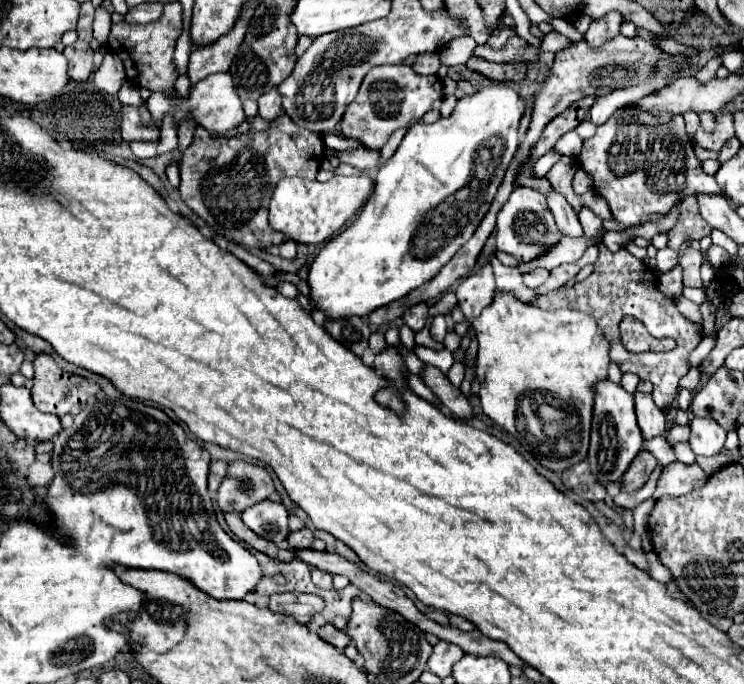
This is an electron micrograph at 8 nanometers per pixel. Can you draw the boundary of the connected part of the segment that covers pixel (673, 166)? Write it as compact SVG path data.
M626 108L616 116L624 122L624 126L600 126L590 140L582 142L582 150L576 156L576 164L592 176L594 190L608 202L614 220L618 220L624 228L650 222L652 214L668 214L670 208L686 196L722 194L722 198L726 198L720 186L716 186L714 176L704 174L702 162L694 154L694 148L686 134L684 118L680 114L672 116L660 112L658 116L652 116L644 110Z

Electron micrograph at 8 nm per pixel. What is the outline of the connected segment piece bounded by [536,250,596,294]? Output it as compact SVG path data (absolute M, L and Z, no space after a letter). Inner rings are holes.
M586 250L586 254L578 262L574 262L574 264L562 264L562 266L554 268L550 272L550 278L542 286L536 288L536 294L548 294L548 292L552 292L552 290L568 284L580 272L580 268L584 268L586 264L594 264L594 262L596 262L596 256L590 256L590 250Z

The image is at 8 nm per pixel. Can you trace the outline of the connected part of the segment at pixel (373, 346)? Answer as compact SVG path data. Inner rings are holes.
M374 332L372 336L370 336L370 350L374 352L374 354L380 354L382 350L386 350L388 348L388 344L386 344L386 338L384 338L384 332Z

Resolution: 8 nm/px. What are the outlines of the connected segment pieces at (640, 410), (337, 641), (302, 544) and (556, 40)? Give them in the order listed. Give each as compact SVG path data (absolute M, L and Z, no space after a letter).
M636 392L634 398L636 398L638 426L640 426L642 434L644 434L644 438L650 440L650 438L662 436L664 430L666 430L666 418L660 412L660 408L654 404L652 396L650 394L642 394L642 392Z
M332 624L320 626L320 628L318 628L318 636L320 636L322 640L326 640L328 644L336 646L340 652L342 652L342 650L348 646L348 642L350 642L350 636L348 636L346 632L340 632L340 630L336 630Z
M304 526L304 528L298 530L298 532L290 532L290 536L288 536L288 540L286 540L286 546L290 546L290 548L314 548L314 550L324 550L326 544L324 544L322 540L314 538L312 530Z
M550 32L550 34L544 36L540 50L560 52L560 50L564 50L564 48L568 48L568 46L572 46L572 42L570 42L566 36L562 36L562 34L558 34L558 32Z

